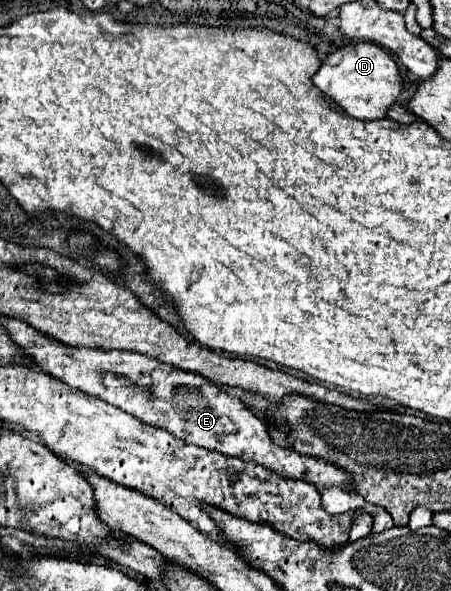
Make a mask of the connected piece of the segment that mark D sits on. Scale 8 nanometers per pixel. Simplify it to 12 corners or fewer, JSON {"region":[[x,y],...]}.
{"region":[[372,42],[328,54],[312,84],[348,116],[384,118],[402,92]]}

